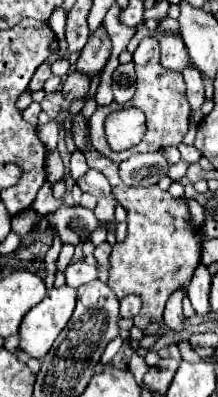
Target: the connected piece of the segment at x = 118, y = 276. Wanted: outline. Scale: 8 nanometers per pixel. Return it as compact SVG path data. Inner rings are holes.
M78 114L72 122L72 132L74 132L74 142L78 150L84 152L86 162L90 168L96 168L102 172L118 202L128 210L128 234L122 242L116 242L112 246L110 254L110 282L108 286L116 294L118 300L124 296L136 294L142 298L142 312L134 318L134 324L138 328L146 328L152 320L160 320L164 312L164 304L170 298L170 294L176 288L188 286L196 266L200 264L200 228L194 228L188 224L190 212L186 200L174 198L170 192L160 190L158 186L148 186L148 188L132 188L126 186L120 180L118 174L118 164L98 150L94 150L90 144L86 144L86 120L82 114Z

